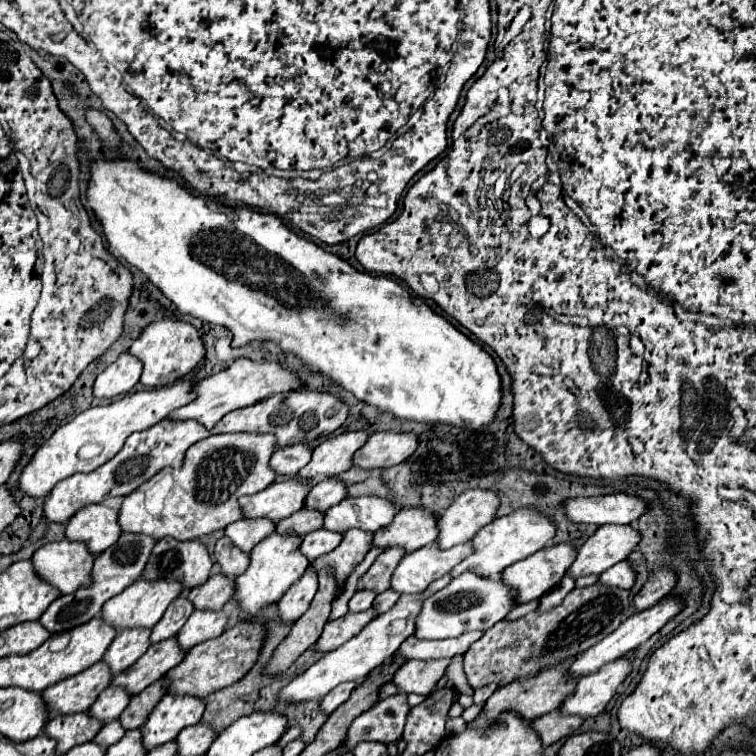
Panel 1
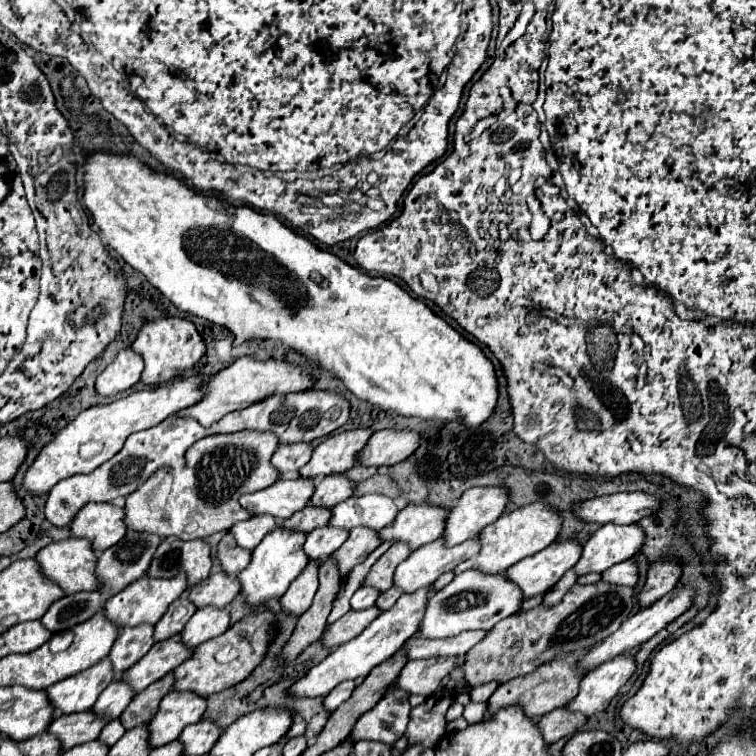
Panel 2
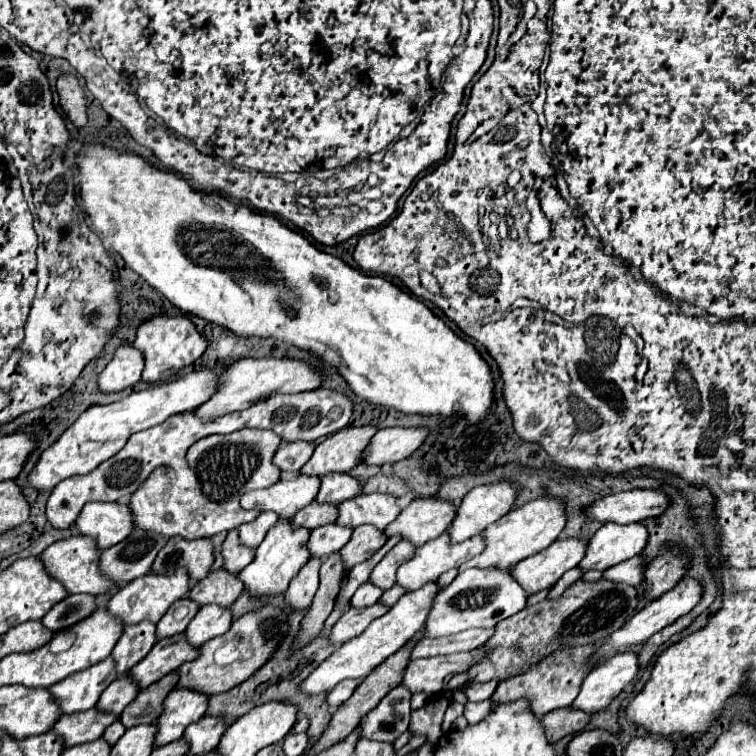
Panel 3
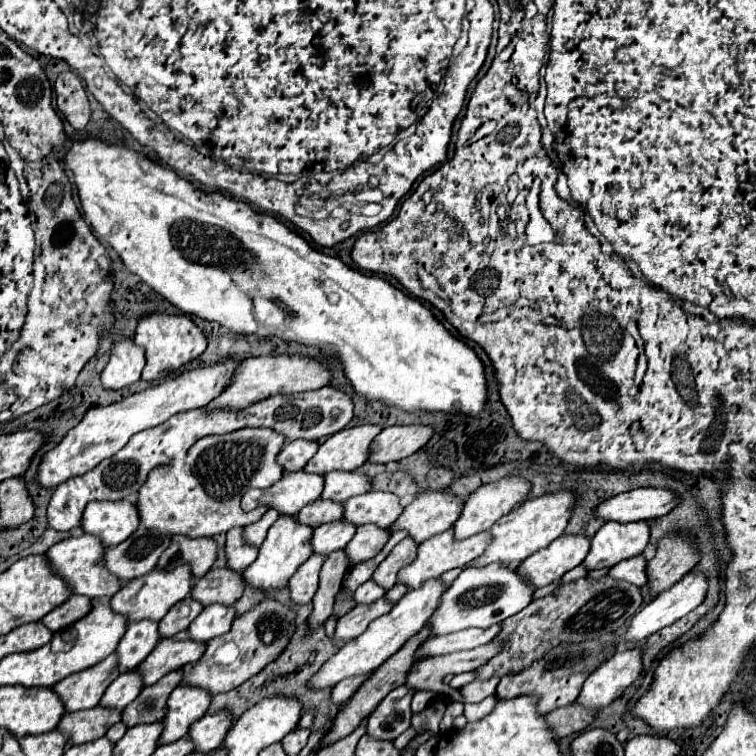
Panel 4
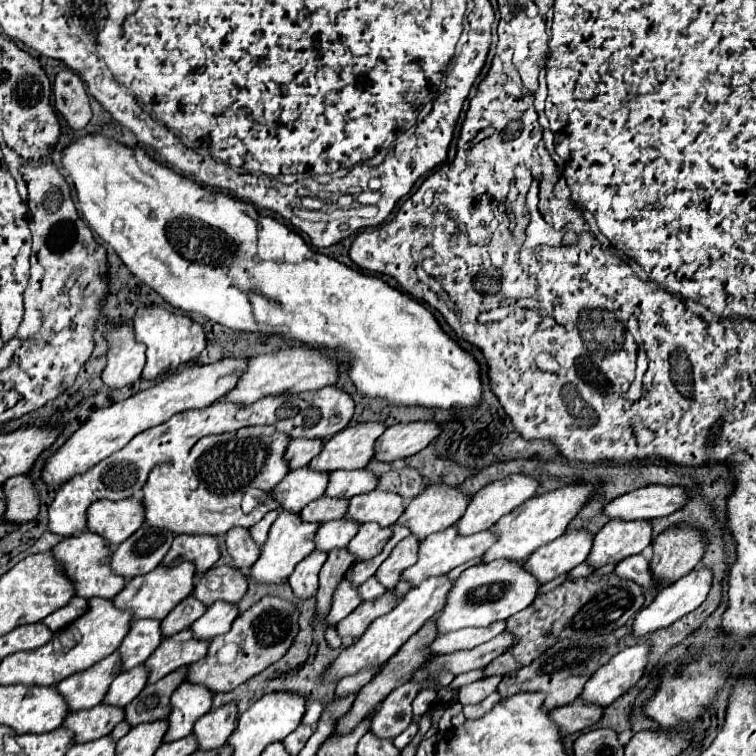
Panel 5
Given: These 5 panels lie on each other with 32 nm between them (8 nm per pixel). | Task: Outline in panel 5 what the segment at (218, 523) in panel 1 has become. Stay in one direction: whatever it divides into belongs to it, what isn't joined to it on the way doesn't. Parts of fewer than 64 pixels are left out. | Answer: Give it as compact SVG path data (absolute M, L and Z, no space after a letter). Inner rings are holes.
M246 426L236 432L226 432L226 434L216 434L216 436L204 436L190 452L190 456L184 462L184 468L176 468L172 464L158 464L148 476L148 482L144 486L144 504L146 504L146 524L156 526L162 530L172 530L174 534L226 534L234 526L250 528L256 522L262 520L262 516L270 510L278 510L280 506L274 500L260 502L250 514L244 514L240 508L242 496L246 490L258 488L264 492L274 490L278 482L290 472L284 460L286 446L290 444L290 436L278 432L274 426Z

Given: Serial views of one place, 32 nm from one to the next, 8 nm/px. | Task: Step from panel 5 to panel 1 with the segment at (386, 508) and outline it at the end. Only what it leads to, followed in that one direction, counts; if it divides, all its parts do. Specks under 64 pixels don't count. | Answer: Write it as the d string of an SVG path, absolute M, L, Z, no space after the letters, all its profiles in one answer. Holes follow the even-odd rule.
M360 496L346 498L340 504L326 510L324 528L334 532L346 532L350 528L362 528L376 532L382 526L388 526L396 516L396 506L388 498L378 496Z

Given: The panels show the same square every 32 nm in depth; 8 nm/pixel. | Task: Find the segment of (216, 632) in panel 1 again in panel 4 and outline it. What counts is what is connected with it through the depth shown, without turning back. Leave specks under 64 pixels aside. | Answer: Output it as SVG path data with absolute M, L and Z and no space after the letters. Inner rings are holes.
M210 604L202 610L202 614L190 624L188 632L190 638L196 642L208 642L216 636L222 636L230 630L232 620L236 618L234 606L222 606L222 604Z

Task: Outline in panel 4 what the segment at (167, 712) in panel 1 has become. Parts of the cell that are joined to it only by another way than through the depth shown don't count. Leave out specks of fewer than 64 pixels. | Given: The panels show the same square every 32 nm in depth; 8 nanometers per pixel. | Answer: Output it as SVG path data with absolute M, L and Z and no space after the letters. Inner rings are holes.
M178 686L168 698L168 714L164 716L164 732L160 744L170 744L188 734L190 726L200 720L210 706L210 694L198 686Z

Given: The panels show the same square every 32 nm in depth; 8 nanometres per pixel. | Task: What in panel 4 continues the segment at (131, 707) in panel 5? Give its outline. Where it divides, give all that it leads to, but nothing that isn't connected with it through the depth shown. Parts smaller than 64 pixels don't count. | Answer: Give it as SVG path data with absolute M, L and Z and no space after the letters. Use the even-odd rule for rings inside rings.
M182 670L170 672L152 686L144 686L142 692L122 712L122 722L132 728L138 724L158 722L166 716L166 698L182 682Z

